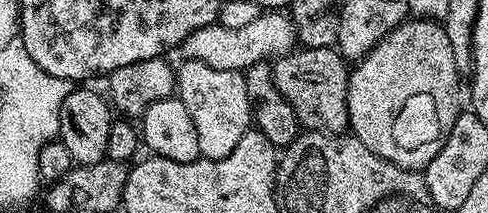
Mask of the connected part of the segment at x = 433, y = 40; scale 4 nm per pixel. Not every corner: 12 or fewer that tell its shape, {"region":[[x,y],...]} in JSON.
{"region":[[406,18],[350,70],[348,130],[421,171],[463,83],[440,22]]}

